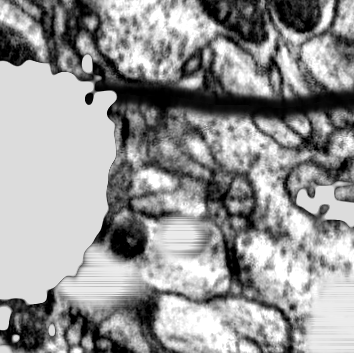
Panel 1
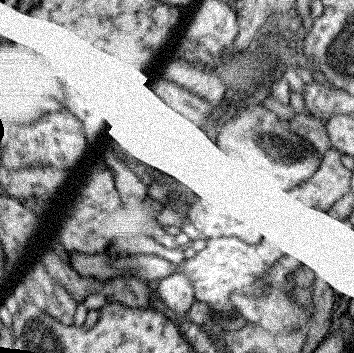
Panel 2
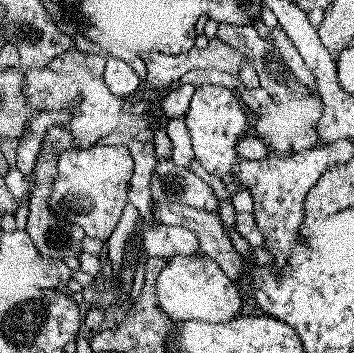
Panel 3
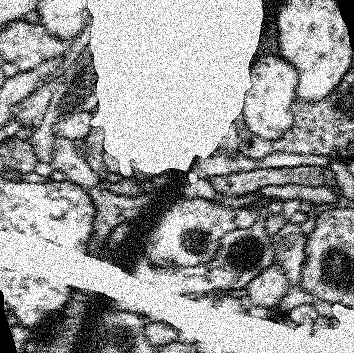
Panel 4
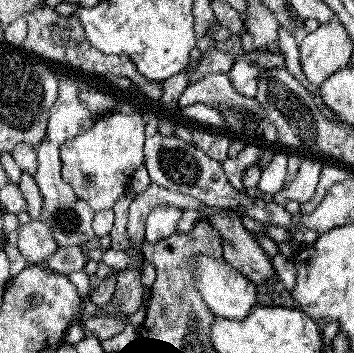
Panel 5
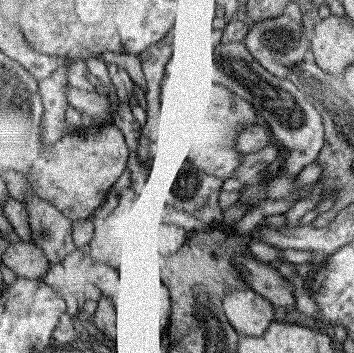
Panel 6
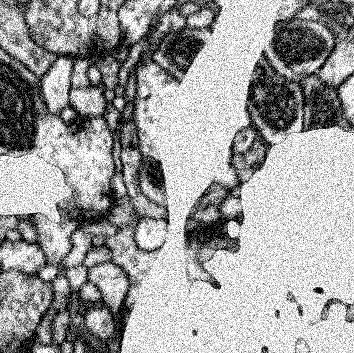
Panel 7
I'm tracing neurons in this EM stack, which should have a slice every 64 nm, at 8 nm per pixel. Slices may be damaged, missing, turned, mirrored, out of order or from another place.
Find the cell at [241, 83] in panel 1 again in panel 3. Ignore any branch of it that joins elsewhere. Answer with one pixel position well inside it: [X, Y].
[287, 93]

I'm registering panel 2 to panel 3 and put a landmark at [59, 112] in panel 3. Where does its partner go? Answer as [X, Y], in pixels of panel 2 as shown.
[251, 279]

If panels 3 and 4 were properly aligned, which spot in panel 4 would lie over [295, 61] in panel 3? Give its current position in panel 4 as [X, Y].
[64, 78]

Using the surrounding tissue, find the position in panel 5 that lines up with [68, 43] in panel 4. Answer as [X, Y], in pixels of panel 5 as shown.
[321, 85]

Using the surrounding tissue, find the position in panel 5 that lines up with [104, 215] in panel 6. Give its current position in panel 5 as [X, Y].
[128, 202]

